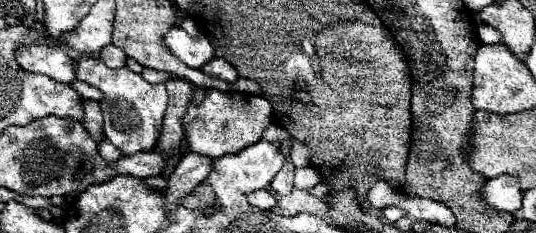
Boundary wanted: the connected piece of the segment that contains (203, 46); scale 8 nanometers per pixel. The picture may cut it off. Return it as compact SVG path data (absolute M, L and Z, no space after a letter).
M172 27L164 37L166 47L186 65L202 67L214 57L214 43L212 39L200 31L198 37L188 37L188 33L180 27Z

